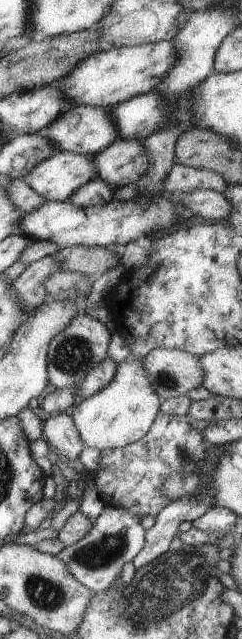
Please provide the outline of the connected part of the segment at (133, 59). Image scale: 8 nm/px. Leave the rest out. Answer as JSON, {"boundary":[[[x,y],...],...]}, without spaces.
{"boundary":[[[173,39],[128,47],[113,47],[88,56],[57,84],[75,105],[111,108],[134,96],[155,91],[156,86],[175,66],[177,59],[177,47]]]}

